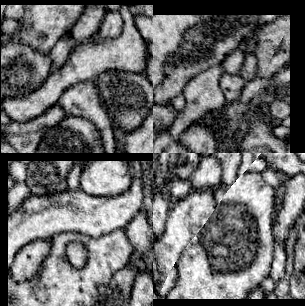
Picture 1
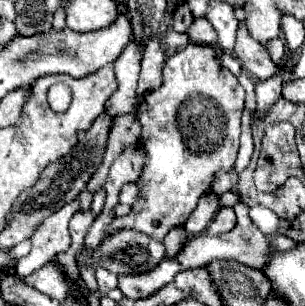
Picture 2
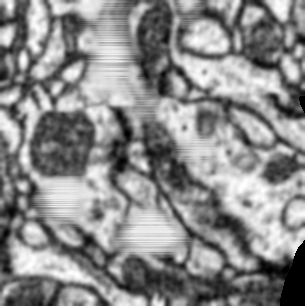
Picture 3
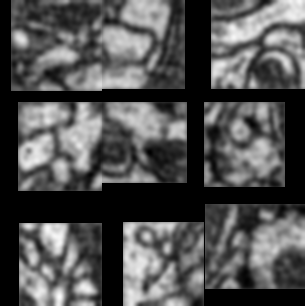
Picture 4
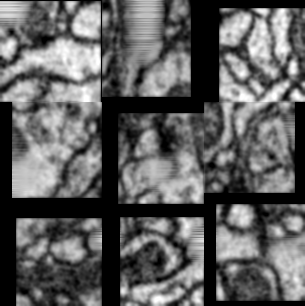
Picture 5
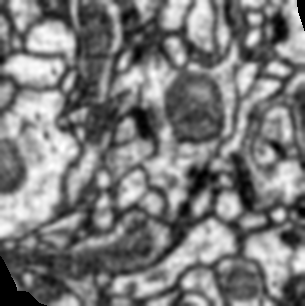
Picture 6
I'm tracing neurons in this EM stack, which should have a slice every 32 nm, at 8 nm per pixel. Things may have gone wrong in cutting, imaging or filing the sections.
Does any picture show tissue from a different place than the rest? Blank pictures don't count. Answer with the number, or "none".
none

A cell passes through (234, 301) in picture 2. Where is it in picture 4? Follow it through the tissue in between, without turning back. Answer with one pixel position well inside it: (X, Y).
(109, 150)

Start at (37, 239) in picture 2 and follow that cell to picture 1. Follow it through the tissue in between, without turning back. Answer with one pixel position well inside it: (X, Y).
(204, 94)

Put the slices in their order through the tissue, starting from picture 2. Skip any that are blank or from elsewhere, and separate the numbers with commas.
2, 1, 3, 5, 6, 4

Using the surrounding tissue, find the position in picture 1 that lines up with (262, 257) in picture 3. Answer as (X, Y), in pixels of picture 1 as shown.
(153, 88)

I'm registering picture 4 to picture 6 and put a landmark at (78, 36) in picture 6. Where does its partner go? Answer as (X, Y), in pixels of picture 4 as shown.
(172, 8)

